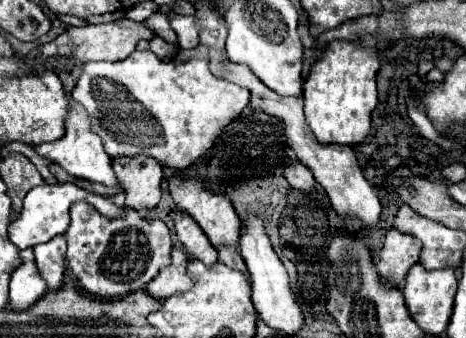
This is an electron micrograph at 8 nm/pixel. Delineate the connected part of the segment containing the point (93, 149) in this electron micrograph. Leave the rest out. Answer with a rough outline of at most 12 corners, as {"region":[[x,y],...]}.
{"region":[[71,98],[63,138],[37,154],[69,174],[113,188],[117,178],[91,116]]}

